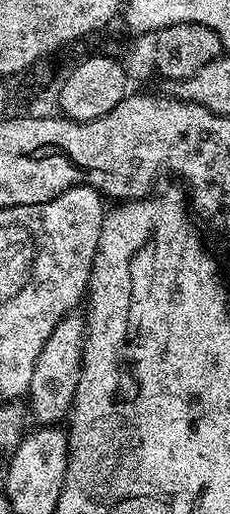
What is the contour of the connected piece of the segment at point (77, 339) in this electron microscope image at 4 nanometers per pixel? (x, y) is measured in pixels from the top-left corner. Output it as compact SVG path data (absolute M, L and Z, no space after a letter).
M81 313L64 315L55 325L55 333L47 337L39 361L35 361L35 373L31 373L31 385L27 396L27 407L41 425L53 425L64 420L73 409L73 398L81 376L81 358L85 348L85 320Z

